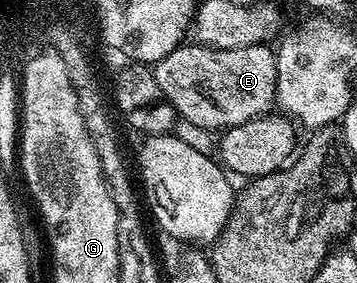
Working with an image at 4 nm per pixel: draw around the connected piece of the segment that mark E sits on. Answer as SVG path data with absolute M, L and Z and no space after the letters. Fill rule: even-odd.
M184 42L153 66L161 94L195 128L219 128L226 130L241 122L249 122L258 116L268 115L276 107L277 62L274 51L266 43L243 46L240 49L211 48L198 42ZM207 100L215 108L207 108Z

